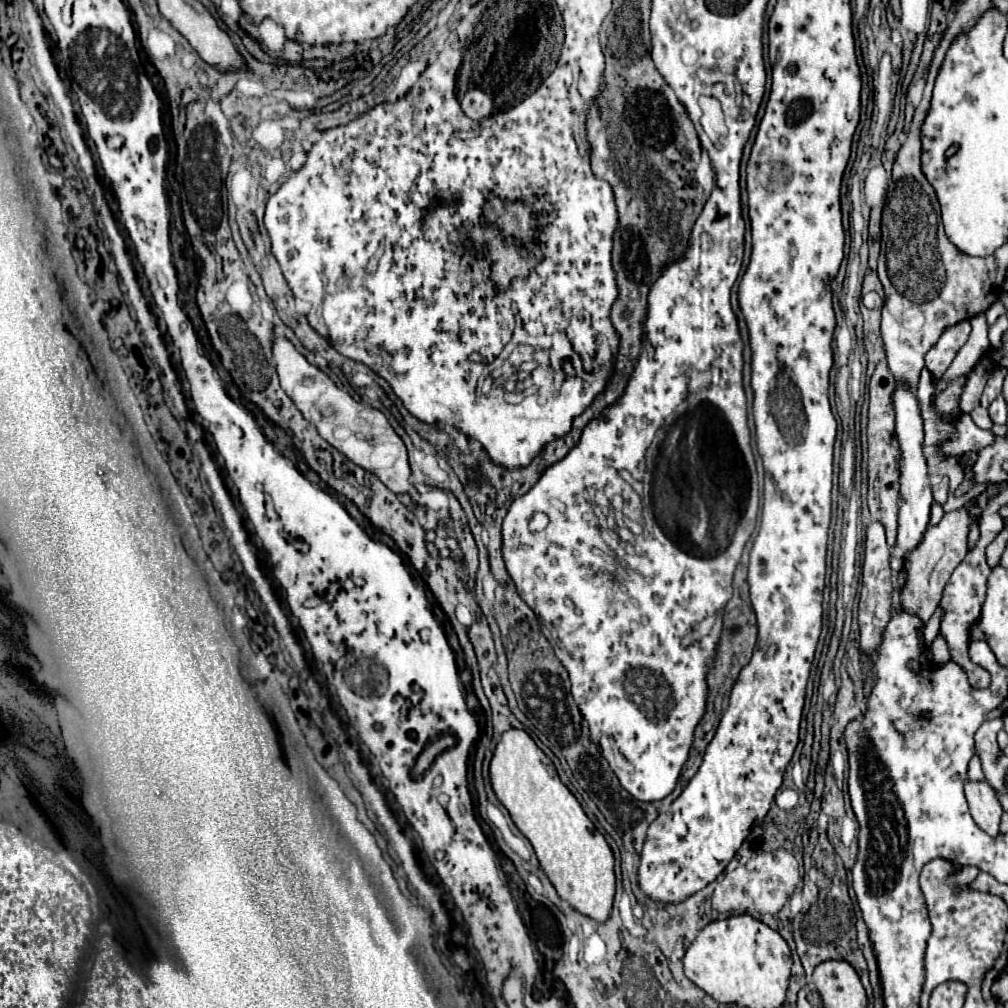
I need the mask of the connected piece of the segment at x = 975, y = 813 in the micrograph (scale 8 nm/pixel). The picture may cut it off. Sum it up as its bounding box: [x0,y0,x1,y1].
[964,781,1004,835]

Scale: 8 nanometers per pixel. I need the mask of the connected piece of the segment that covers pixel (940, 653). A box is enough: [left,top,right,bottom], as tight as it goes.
[930,633,950,665]

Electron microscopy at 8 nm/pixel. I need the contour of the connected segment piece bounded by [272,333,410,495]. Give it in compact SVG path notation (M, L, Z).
M274 333L272 355L276 361L276 371L280 375L280 385L286 395L294 401L300 413L318 429L318 433L340 453L344 453L352 463L360 465L366 471L372 471L390 491L406 493L410 483L410 465L402 439L396 435L386 415L374 407L358 403L350 397L348 391L340 389L332 379L322 373L318 367L310 365L308 359L294 349L294 345Z

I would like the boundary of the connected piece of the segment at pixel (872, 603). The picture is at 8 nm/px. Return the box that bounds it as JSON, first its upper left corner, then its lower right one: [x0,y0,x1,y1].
[860,521,894,653]

